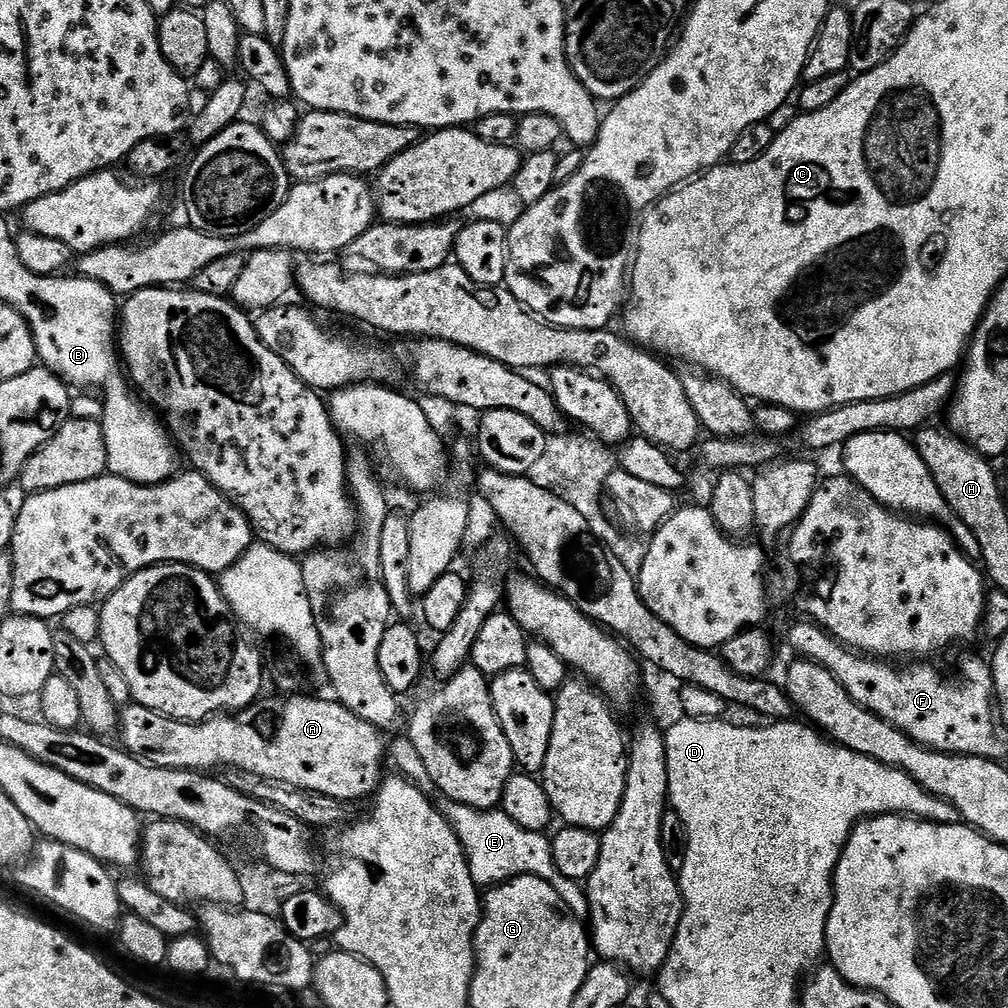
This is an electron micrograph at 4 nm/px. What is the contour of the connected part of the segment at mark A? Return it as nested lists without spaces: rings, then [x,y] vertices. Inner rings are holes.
[[[293,695],[288,705],[280,712],[280,717],[276,720],[276,729],[273,730],[272,736],[264,736],[264,732],[260,728],[256,728],[256,720],[252,716],[244,716],[248,714],[216,714],[206,720],[199,722],[189,722],[187,720],[171,720],[168,716],[161,716],[159,712],[150,710],[146,706],[137,704],[135,702],[129,703],[128,709],[121,711],[118,716],[118,733],[120,732],[119,743],[122,745],[124,751],[130,753],[144,761],[145,764],[152,765],[153,768],[183,768],[186,772],[204,772],[205,770],[216,770],[212,768],[232,768],[236,772],[249,772],[251,776],[261,776],[263,780],[273,780],[279,784],[289,784],[295,788],[302,790],[314,790],[318,794],[326,794],[335,800],[342,800],[345,802],[353,802],[352,800],[360,800],[363,796],[371,797],[376,789],[382,783],[382,775],[380,776],[380,763],[386,760],[386,740],[383,740],[381,729],[375,728],[370,722],[366,722],[362,718],[344,707],[343,704],[337,702],[335,699],[329,700],[315,700],[312,696],[296,696]]]

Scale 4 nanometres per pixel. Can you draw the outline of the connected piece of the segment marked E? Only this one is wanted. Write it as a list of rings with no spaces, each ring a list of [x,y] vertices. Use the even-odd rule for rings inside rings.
[[[447,798],[441,801],[438,804],[440,813],[454,830],[468,863],[470,878],[477,886],[504,884],[515,876],[542,878],[542,882],[550,882],[550,886],[554,886],[561,905],[577,921],[587,921],[588,897],[585,889],[577,881],[563,876],[558,866],[554,866],[552,841],[544,832],[522,830],[522,826],[518,826],[518,822],[502,810],[471,808]]]

